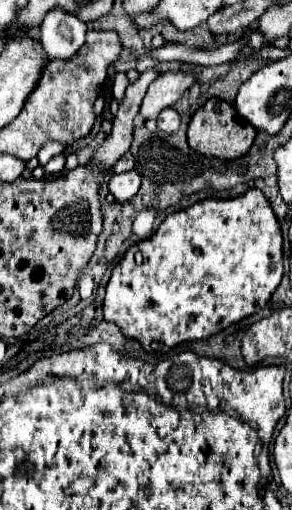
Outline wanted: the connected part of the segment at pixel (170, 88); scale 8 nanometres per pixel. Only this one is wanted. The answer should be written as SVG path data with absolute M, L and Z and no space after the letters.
M178 69L178 71L160 73L160 77L150 83L148 93L142 101L140 115L144 117L144 121L156 119L164 107L174 105L194 83L196 83L196 75L192 71Z

